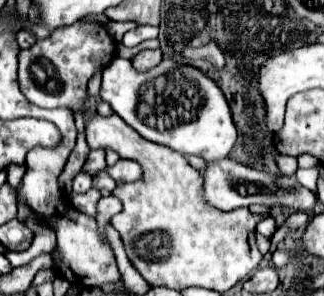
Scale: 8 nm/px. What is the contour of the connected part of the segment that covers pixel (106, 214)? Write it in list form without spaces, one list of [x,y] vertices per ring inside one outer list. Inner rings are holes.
[[[107,195],[107,197],[101,197],[101,201],[99,201],[99,205],[97,205],[97,211],[99,211],[99,213],[97,213],[97,223],[99,223],[99,229],[101,229],[101,233],[103,233],[105,223],[109,223],[113,215],[122,211],[122,203],[117,197]]]

